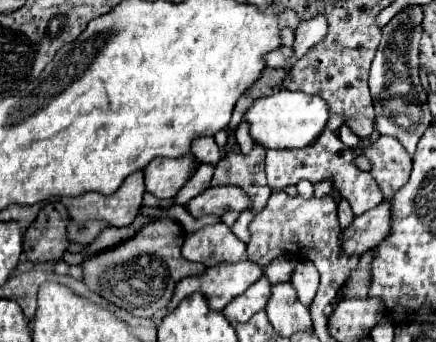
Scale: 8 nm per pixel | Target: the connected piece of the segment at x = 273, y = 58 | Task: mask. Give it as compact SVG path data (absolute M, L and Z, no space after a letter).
M278 47L270 53L266 53L266 65L268 67L282 67L290 55L292 55L290 47Z

